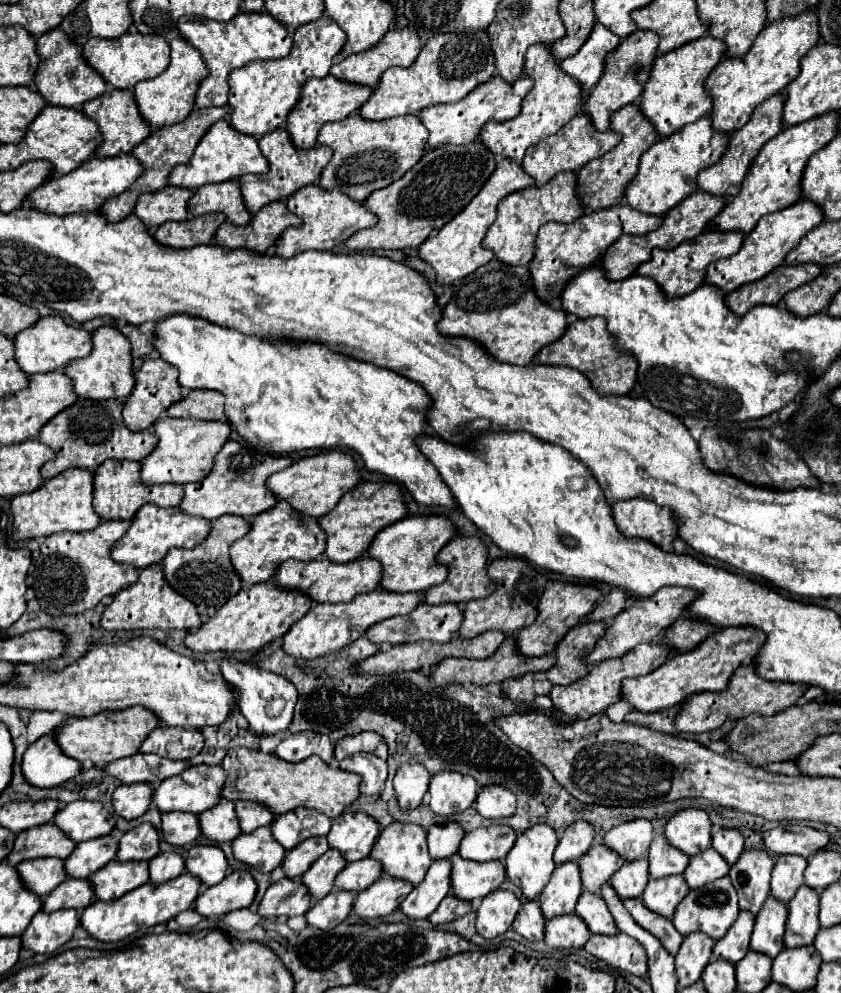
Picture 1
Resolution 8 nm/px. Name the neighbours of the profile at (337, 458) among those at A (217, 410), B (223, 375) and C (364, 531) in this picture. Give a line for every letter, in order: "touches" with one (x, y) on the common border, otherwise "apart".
A: apart
B: touches (338, 449)
C: touches (339, 499)

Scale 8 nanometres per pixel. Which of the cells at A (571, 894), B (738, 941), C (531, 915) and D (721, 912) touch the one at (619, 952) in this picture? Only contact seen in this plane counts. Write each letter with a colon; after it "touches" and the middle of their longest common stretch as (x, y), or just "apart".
A: apart
B: apart
C: apart
D: apart

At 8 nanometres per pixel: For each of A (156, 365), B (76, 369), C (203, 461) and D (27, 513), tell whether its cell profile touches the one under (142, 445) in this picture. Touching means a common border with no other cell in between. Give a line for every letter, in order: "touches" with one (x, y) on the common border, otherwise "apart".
A: touches (127, 426)
B: touches (101, 400)
C: touches (155, 445)
D: touches (70, 468)

